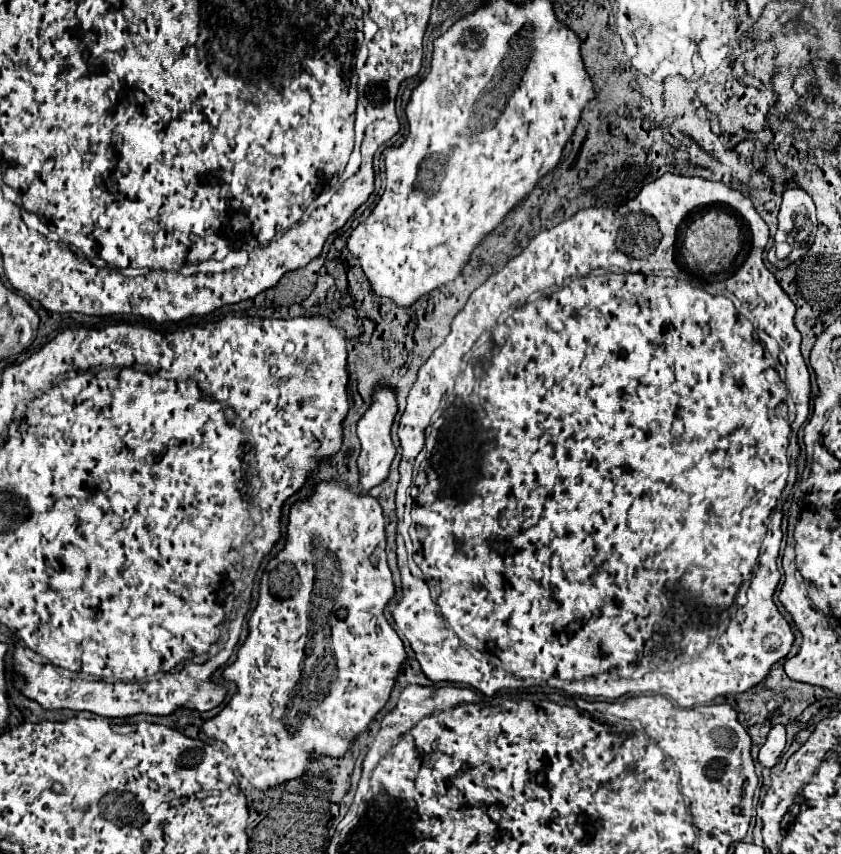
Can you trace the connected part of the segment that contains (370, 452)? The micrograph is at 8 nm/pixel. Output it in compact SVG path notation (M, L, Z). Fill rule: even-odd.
M376 387L374 403L358 423L358 437L360 437L360 443L362 443L362 453L358 457L360 489L362 491L370 491L372 487L384 483L386 477L388 477L390 463L396 455L396 447L390 439L390 427L394 423L394 417L396 417L396 401L394 401L392 389L390 387Z

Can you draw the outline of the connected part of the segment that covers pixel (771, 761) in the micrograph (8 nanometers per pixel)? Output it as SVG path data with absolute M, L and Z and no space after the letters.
M776 725L770 729L768 733L768 739L766 743L760 747L760 753L758 753L758 763L766 769L774 767L778 763L778 757L782 755L784 751L784 745L786 745L786 729L784 725Z

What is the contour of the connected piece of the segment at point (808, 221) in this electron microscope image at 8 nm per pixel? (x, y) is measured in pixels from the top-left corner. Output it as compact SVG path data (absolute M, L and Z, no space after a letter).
M800 187L786 189L778 213L778 231L774 241L786 241L792 247L792 253L788 259L778 261L772 249L768 251L770 263L776 265L778 269L788 267L812 247L814 237L816 237L816 207L812 197Z

